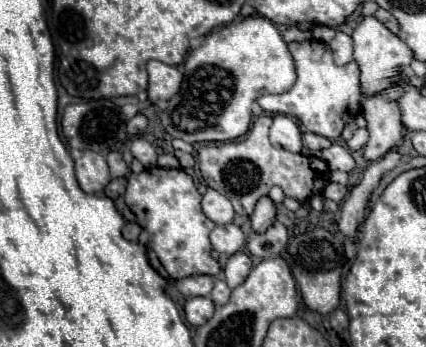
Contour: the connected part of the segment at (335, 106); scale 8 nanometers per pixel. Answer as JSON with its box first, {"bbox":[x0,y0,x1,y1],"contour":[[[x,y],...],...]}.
{"bbox":[257,40,359,140],"contour":[[[317,40],[291,42],[291,56],[297,66],[297,82],[283,94],[265,94],[257,102],[267,114],[287,114],[305,126],[307,132],[337,140],[341,128],[349,122],[349,116],[359,114],[359,68],[355,62],[337,66],[331,58],[331,50]]]}

